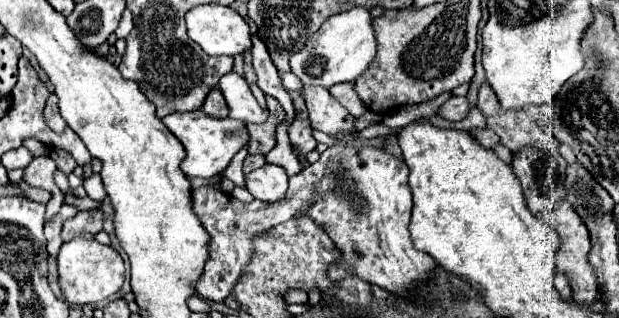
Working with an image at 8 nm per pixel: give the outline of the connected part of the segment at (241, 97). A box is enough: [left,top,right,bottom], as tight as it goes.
[220,72,266,122]

